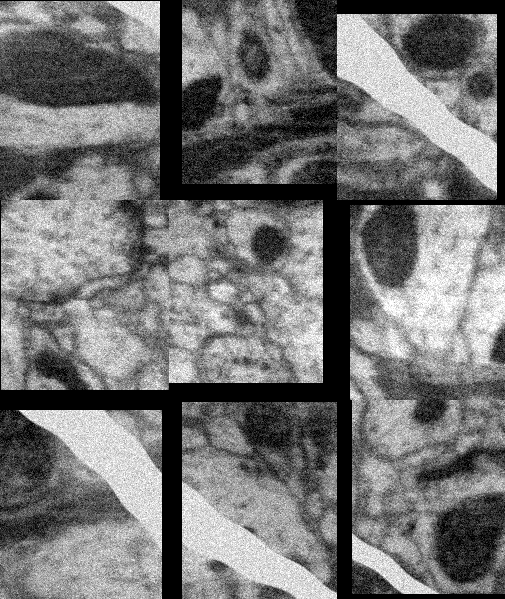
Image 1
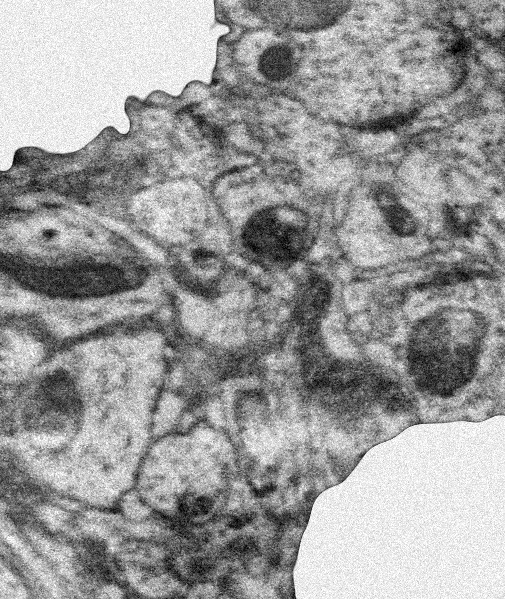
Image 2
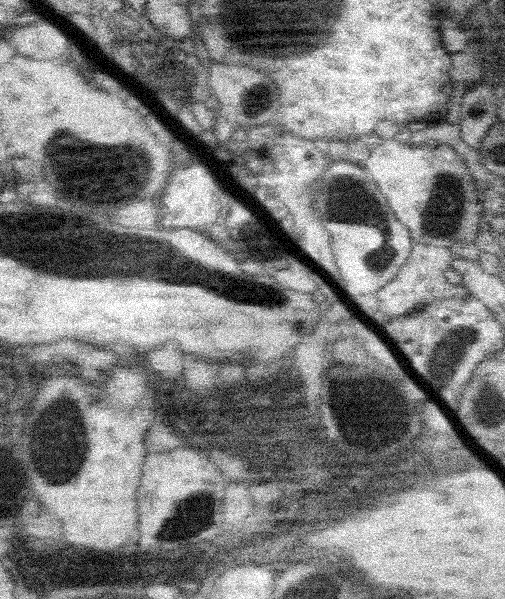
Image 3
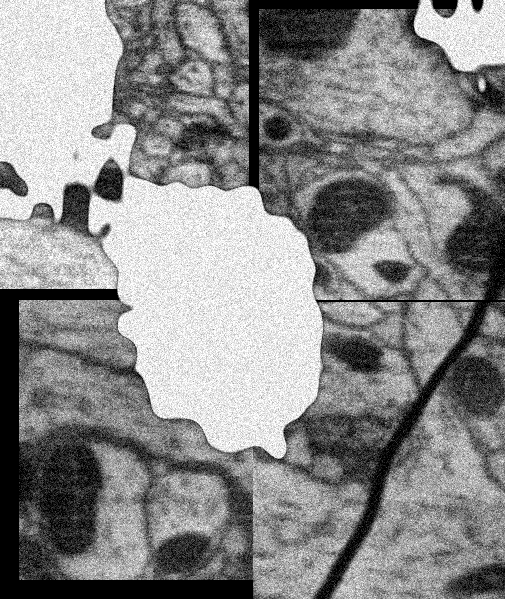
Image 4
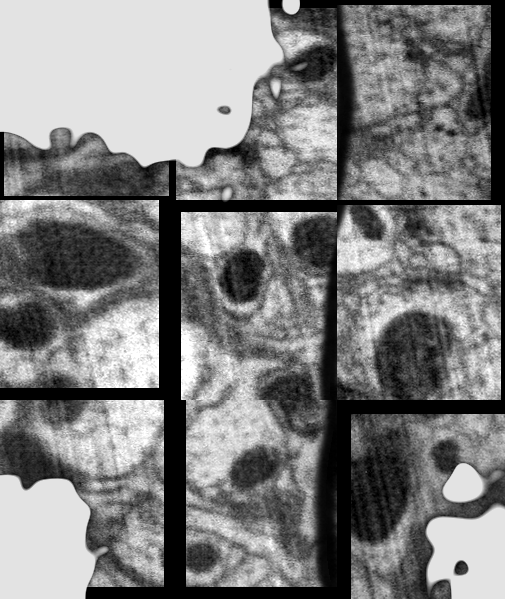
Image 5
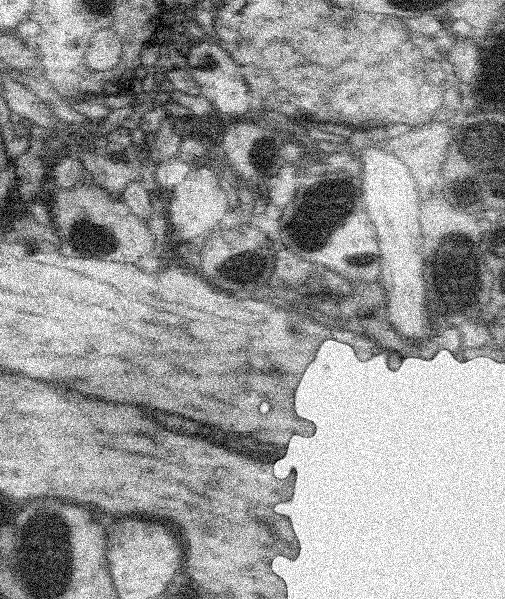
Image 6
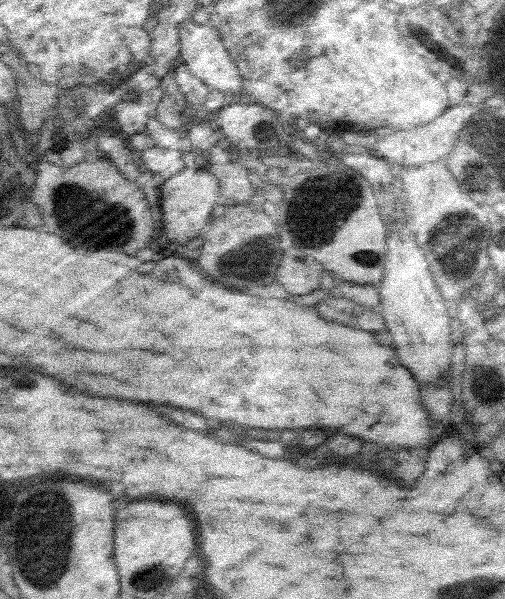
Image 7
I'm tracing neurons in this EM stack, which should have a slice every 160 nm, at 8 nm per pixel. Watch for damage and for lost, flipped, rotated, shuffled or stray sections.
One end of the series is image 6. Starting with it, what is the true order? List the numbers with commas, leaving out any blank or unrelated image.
6, 7, 4, 3, 1, 2, 5

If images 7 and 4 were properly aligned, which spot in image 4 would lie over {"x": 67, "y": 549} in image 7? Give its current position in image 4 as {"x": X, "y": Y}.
{"x": 96, "y": 534}

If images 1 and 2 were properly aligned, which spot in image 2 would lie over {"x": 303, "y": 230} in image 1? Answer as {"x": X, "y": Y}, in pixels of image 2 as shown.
{"x": 308, "y": 59}

